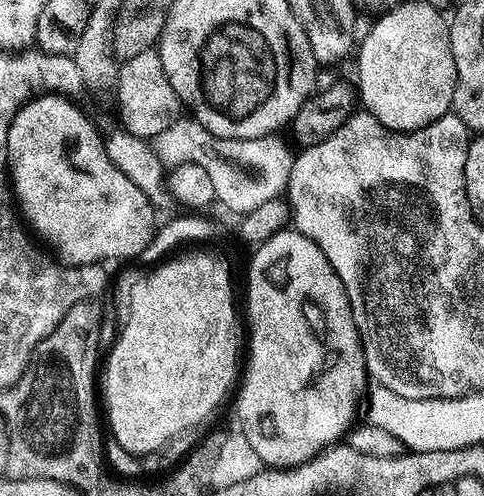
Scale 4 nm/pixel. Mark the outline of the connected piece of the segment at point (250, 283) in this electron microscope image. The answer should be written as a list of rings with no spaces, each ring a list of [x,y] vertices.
[[[282,230],[254,249],[251,265],[247,268],[247,320],[251,323],[251,357],[246,357],[245,371],[238,385],[239,397],[235,400],[235,412],[239,415],[238,427],[245,438],[249,438],[249,446],[257,450],[260,461],[273,468],[295,468],[307,460],[318,456],[325,448],[336,443],[341,430],[346,431],[351,425],[355,411],[360,411],[361,401],[369,386],[367,363],[363,357],[363,347],[357,334],[357,326],[353,322],[353,314],[349,306],[349,298],[345,294],[345,286],[341,278],[337,278],[337,270],[329,266],[329,258],[321,254],[319,247],[309,238],[294,230]]]

